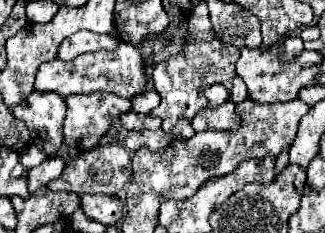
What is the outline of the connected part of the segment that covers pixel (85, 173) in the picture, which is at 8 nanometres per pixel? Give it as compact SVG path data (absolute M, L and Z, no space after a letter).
M110 143L108 145L98 145L90 151L82 151L78 157L70 159L64 167L64 173L56 179L48 183L48 189L52 191L72 191L76 195L84 195L84 193L108 193L108 195L116 195L124 189L124 185L130 181L130 151L127 151L118 143Z

